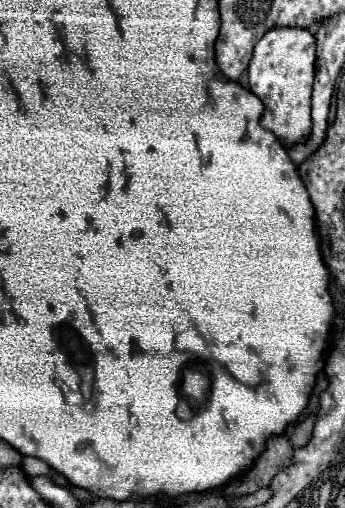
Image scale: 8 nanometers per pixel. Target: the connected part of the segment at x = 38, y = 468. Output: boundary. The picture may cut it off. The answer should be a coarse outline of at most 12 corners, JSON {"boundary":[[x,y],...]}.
{"boundary":[[25,457],[22,467],[30,477],[47,475],[62,487],[68,481],[43,460]]}

